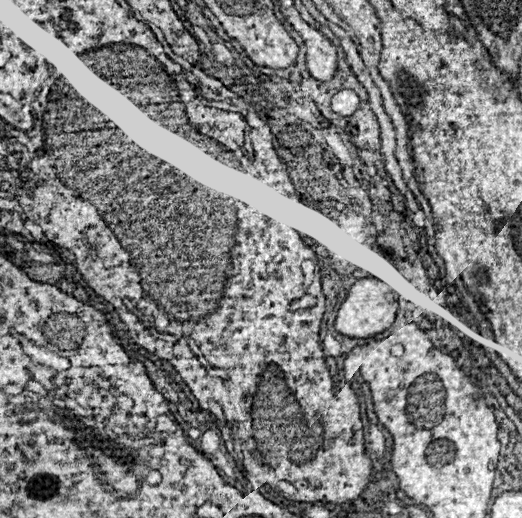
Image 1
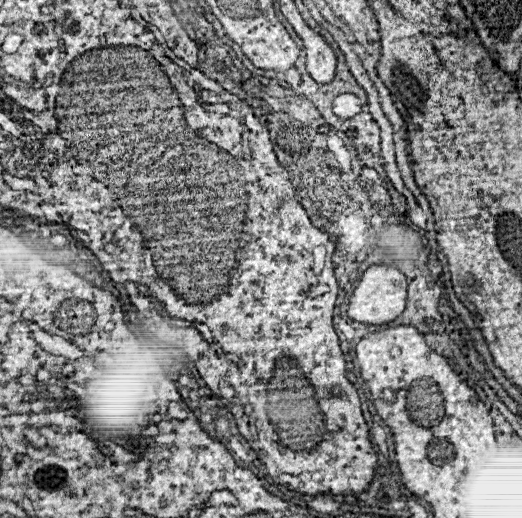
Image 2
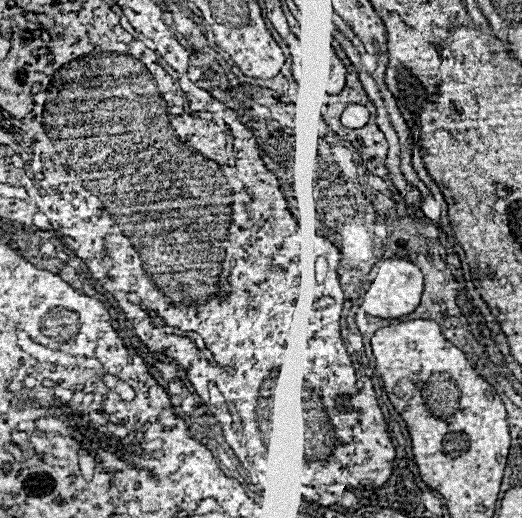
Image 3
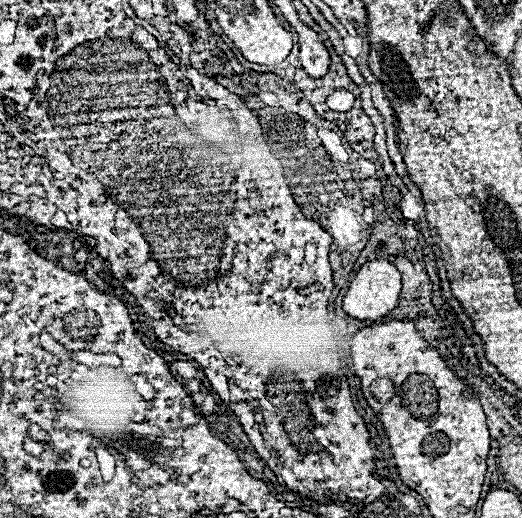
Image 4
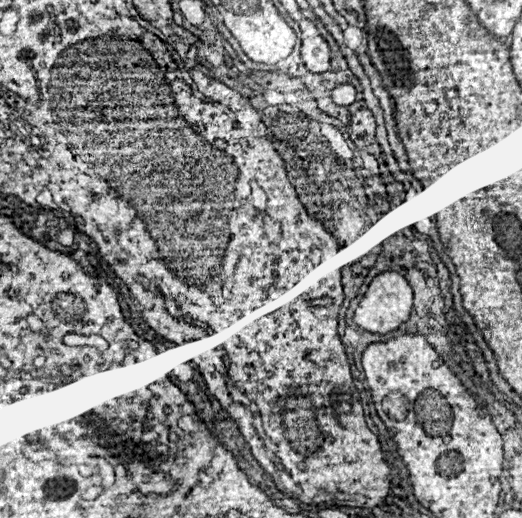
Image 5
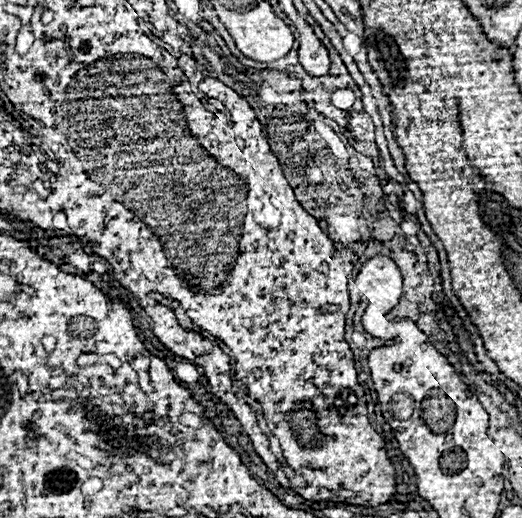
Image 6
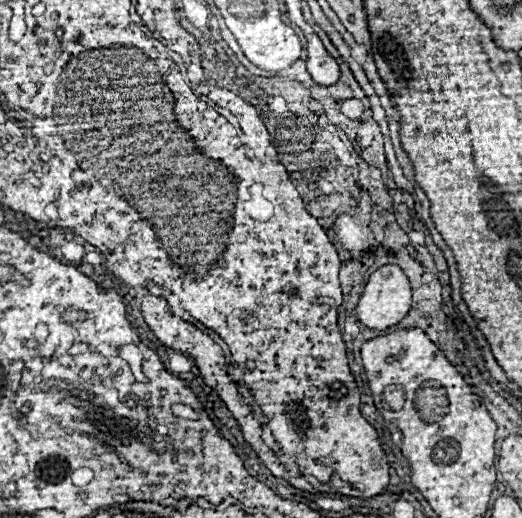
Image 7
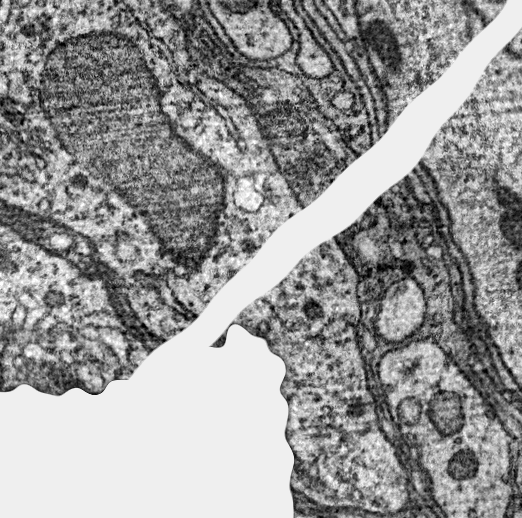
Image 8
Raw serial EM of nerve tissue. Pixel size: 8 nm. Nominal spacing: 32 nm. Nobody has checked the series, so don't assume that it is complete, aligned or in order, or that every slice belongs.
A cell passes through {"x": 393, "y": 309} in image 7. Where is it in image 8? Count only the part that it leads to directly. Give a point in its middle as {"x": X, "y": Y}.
{"x": 402, "y": 312}

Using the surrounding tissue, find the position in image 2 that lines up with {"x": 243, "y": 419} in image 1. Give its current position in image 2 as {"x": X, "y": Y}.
{"x": 256, "y": 401}

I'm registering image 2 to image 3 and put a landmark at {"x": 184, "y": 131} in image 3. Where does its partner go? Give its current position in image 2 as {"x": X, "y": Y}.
{"x": 197, "y": 124}

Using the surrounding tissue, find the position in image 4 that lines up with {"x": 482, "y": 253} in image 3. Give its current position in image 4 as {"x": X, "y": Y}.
{"x": 457, "y": 254}

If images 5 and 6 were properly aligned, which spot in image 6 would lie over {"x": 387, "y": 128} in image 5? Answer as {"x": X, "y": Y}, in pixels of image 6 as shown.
{"x": 385, "y": 132}

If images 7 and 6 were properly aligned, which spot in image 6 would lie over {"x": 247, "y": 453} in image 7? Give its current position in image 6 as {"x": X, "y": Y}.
{"x": 255, "y": 462}

